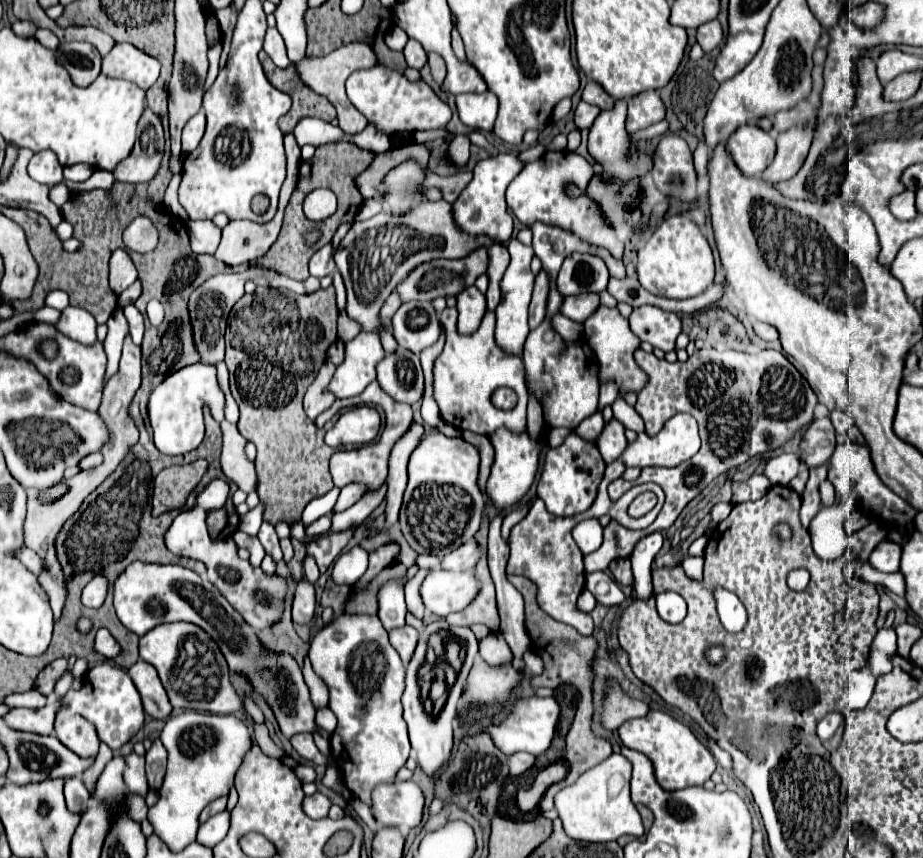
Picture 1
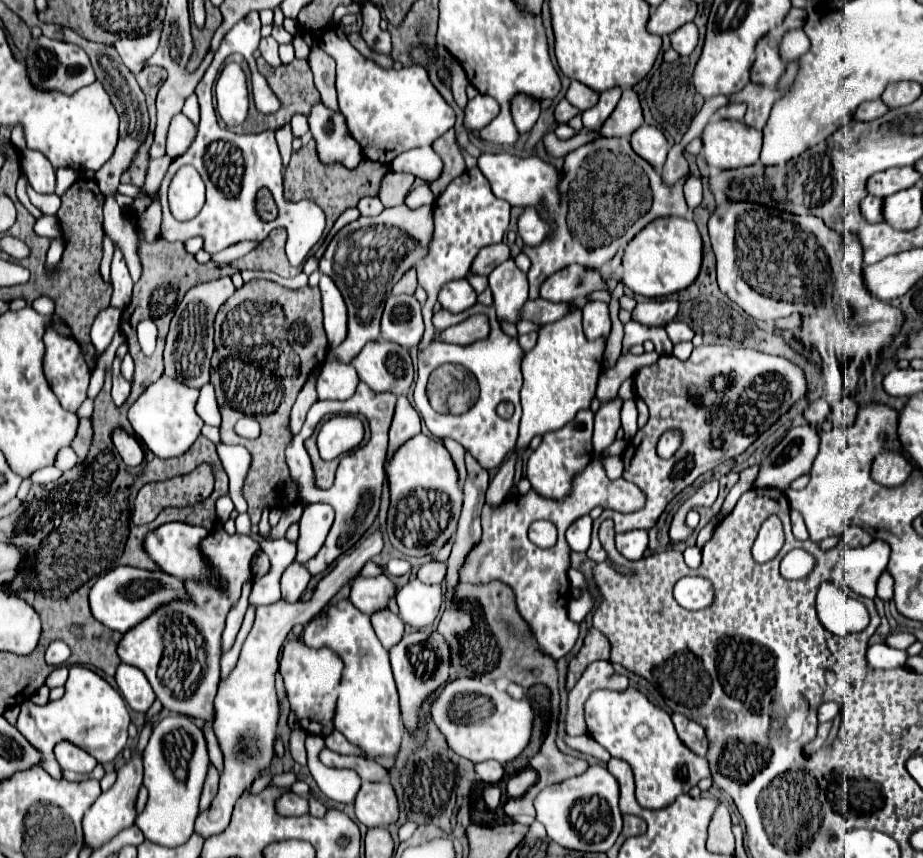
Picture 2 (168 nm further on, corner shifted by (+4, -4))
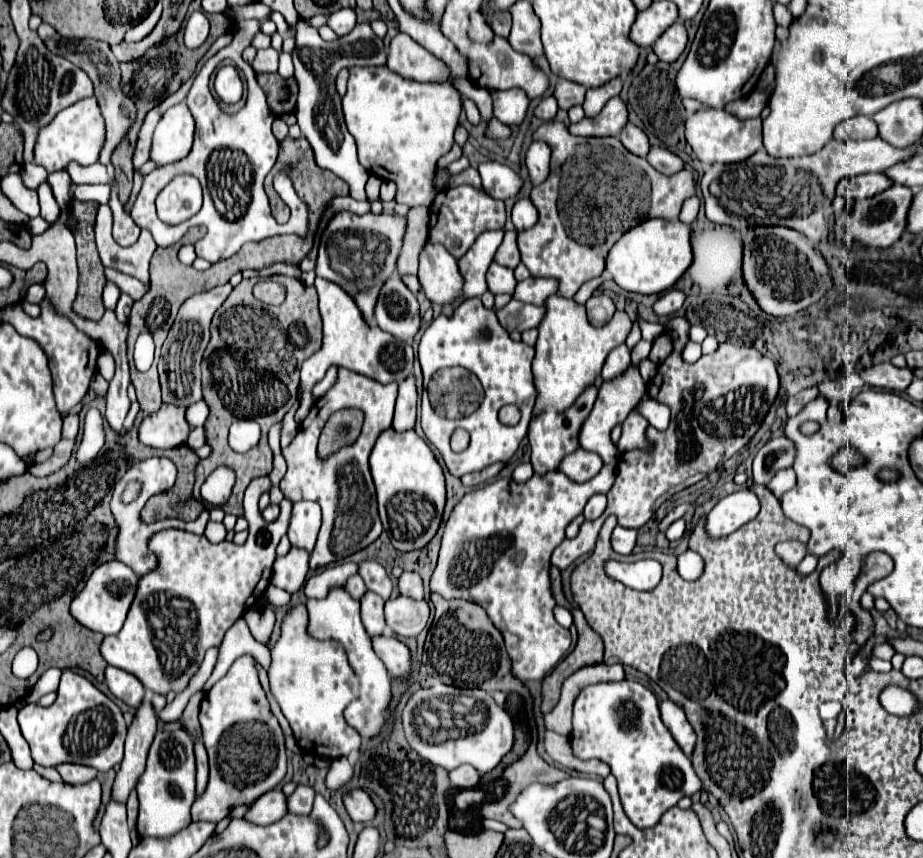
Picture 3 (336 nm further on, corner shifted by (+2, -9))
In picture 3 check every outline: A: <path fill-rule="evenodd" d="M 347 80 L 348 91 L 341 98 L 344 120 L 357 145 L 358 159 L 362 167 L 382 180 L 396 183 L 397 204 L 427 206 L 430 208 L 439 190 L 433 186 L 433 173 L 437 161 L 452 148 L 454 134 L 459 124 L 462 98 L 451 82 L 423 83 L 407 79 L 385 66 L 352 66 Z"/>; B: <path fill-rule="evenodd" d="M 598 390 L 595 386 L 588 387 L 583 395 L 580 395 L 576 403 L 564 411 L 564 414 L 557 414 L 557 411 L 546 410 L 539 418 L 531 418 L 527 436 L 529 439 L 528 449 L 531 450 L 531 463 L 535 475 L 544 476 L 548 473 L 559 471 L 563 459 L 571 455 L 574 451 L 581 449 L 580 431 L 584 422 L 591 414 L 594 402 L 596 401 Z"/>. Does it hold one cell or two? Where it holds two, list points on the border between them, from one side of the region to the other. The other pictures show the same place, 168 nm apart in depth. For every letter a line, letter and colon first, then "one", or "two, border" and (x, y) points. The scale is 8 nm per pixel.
A: one
B: one

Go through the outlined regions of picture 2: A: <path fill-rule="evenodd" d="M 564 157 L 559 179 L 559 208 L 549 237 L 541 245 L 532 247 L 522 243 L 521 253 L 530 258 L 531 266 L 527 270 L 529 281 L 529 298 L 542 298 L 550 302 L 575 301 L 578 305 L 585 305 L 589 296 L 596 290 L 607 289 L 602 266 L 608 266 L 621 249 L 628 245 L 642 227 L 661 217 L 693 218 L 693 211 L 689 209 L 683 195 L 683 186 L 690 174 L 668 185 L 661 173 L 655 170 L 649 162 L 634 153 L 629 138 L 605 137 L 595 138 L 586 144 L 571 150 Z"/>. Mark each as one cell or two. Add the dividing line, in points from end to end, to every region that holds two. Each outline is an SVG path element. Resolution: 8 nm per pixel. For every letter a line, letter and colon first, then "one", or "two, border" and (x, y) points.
A: two, border (601, 271), (586, 269), (578, 263), (566, 265), (552, 273), (538, 287), (539, 296)

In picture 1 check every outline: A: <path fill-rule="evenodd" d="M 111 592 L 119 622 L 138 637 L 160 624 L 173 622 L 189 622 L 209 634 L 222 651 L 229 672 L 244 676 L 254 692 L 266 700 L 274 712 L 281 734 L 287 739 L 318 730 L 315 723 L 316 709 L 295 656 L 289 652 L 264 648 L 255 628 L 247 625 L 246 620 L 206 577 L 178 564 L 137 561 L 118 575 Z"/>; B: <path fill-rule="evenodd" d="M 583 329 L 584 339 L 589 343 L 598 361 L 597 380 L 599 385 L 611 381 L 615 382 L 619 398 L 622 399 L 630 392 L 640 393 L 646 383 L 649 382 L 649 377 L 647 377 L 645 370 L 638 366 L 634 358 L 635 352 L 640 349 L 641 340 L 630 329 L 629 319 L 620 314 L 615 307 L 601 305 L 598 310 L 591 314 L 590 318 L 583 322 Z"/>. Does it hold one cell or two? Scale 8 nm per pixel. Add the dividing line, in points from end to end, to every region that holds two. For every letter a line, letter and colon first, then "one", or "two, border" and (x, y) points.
A: one
B: one

